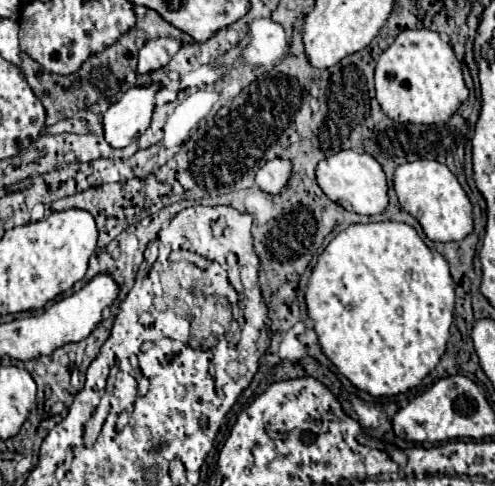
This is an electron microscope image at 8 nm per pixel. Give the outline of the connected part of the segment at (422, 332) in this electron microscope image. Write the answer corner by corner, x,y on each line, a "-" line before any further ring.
371,222
351,224
327,244
307,282
305,304
323,354
355,388
379,398
415,388
437,366
453,322
455,290
445,258
433,254
411,226

